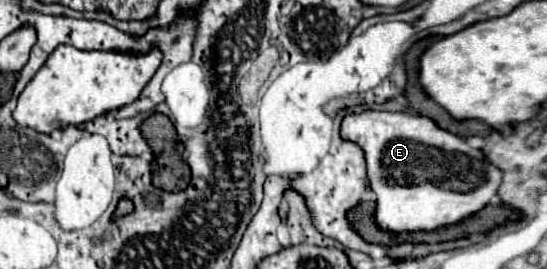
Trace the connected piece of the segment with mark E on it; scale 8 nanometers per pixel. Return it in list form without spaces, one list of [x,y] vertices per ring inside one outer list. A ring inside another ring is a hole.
[[[363,110],[341,122],[341,140],[355,142],[367,162],[367,182],[375,192],[375,224],[383,232],[419,232],[451,226],[473,216],[497,194],[501,170],[493,168],[463,138],[409,112]]]

